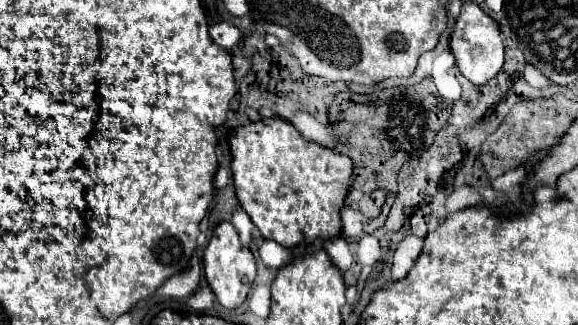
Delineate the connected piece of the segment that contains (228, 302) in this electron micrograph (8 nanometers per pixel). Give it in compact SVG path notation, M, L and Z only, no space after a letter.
M220 223L204 251L204 275L206 281L212 289L212 293L216 295L218 303L226 309L236 309L244 303L250 287L254 285L256 279L256 261L254 255L250 253L250 249L242 247L240 239L238 239L238 231L234 229L232 223Z

